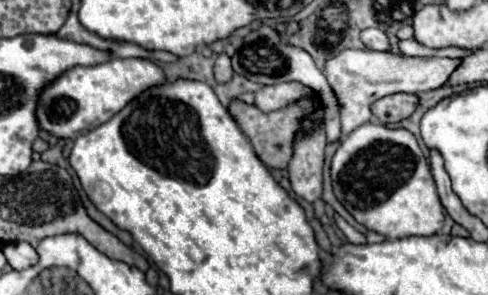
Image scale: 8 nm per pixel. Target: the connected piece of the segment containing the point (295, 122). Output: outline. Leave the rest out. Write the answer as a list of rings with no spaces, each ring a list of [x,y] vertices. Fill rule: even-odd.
[[[234,100],[230,104],[232,118],[240,124],[242,132],[250,138],[250,142],[252,142],[258,158],[266,166],[270,166],[270,168],[286,168],[288,166],[288,160],[292,156],[292,140],[294,140],[294,134],[298,130],[304,130],[304,128],[310,126],[310,122],[304,120],[304,116],[308,112],[312,112],[312,110],[314,110],[314,102],[298,102],[294,106],[288,106],[288,108],[276,110],[276,112],[268,112],[268,114],[262,112],[262,110],[258,110],[256,106],[248,106],[248,104],[240,102],[240,100]]]

